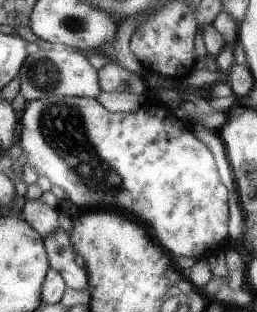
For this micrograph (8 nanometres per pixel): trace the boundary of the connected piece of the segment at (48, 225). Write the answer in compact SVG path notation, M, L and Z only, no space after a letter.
M40 198L27 200L24 207L20 209L20 218L31 224L43 239L46 235L53 233L60 227L58 207L49 206Z

